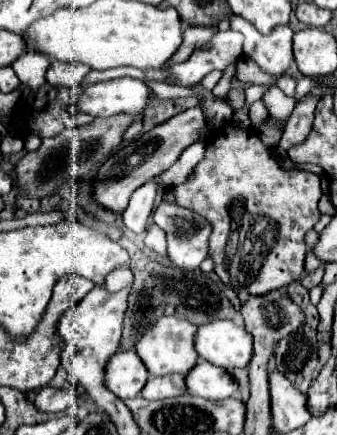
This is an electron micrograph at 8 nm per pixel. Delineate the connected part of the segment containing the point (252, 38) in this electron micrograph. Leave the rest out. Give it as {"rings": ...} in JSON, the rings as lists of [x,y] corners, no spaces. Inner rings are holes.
{"rings":[[[234,16],[230,20],[232,30],[238,30],[244,35],[243,54],[250,56],[264,72],[284,74],[294,60],[292,56],[292,28],[276,26],[270,34],[260,34],[250,22]],[[236,18],[236,20],[234,20]]]}

